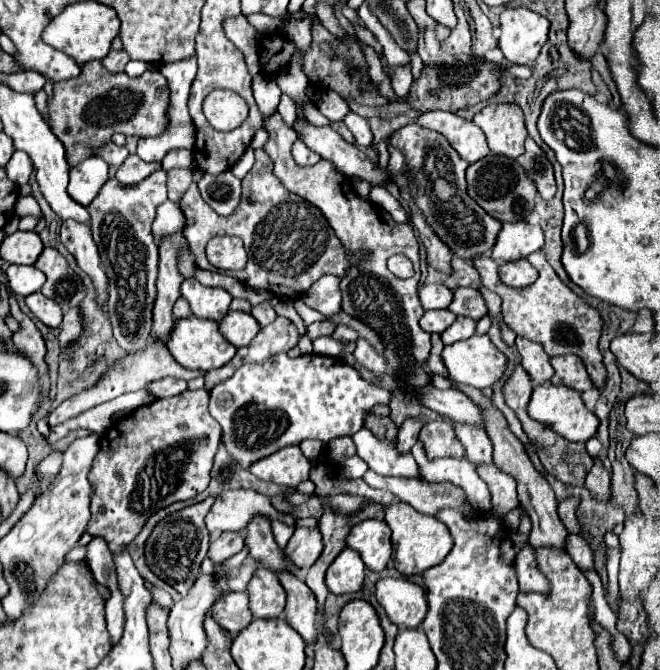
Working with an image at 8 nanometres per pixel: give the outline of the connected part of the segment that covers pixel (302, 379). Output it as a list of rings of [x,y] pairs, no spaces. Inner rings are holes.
[[[278,354],[264,364],[246,364],[238,368],[232,378],[212,388],[210,414],[222,426],[222,440],[226,448],[230,448],[234,460],[248,468],[252,462],[308,438],[316,438],[326,444],[332,438],[352,436],[364,426],[366,412],[376,404],[388,404],[388,400],[390,392],[382,392],[382,388],[366,384],[366,380],[362,380],[342,358],[332,360],[330,356],[318,354],[288,358],[288,354]],[[250,412],[254,412],[256,424],[264,416],[264,426],[266,420],[274,416],[274,426],[280,428],[274,439],[258,446],[248,446],[244,438],[238,438],[238,422],[248,422]]]

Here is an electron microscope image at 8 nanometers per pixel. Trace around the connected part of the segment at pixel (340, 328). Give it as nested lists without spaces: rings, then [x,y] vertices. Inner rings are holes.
[[[338,325],[331,336],[340,341],[356,341],[358,338],[357,332],[345,325]]]

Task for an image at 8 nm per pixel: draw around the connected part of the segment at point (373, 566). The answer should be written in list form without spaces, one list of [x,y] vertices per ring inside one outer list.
[[[362,520],[356,526],[352,526],[346,546],[360,554],[366,568],[374,572],[382,572],[386,568],[386,562],[392,554],[390,544],[390,528],[384,520]]]

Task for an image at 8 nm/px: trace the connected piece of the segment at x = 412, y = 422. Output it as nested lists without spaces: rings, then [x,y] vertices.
[[[406,418],[404,424],[398,430],[398,450],[400,452],[410,452],[412,446],[418,440],[418,432],[422,430],[424,422],[418,418]]]

